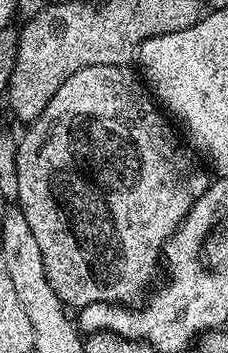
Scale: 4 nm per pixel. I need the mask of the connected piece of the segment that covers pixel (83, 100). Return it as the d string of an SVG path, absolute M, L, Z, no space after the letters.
M112 64L87 66L71 74L71 78L67 78L67 82L63 82L63 86L55 90L55 98L47 102L47 110L43 110L43 114L39 114L39 118L28 125L26 132L29 133L16 141L19 182L16 203L27 218L27 226L31 226L31 234L35 234L35 242L39 242L39 250L43 250L43 266L47 270L47 282L51 282L51 290L55 290L61 301L73 310L83 309L95 302L129 302L136 292L143 291L157 268L157 260L159 264L165 241L184 224L185 215L192 210L194 202L204 194L211 183L210 177L205 177L204 170L196 168L192 158L181 149L181 144L173 133L174 125L155 103L146 85L136 75L133 77L129 70L128 67Z

